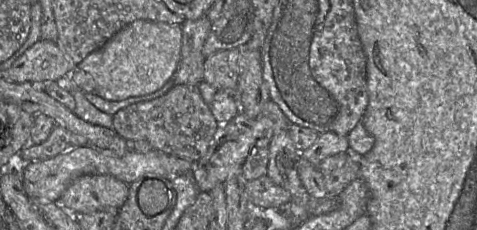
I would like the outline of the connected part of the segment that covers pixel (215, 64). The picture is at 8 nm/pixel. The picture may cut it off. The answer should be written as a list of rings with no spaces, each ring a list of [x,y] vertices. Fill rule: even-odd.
[[[239,49],[217,51],[207,57],[204,63],[203,81],[217,90],[238,87],[240,56]]]

